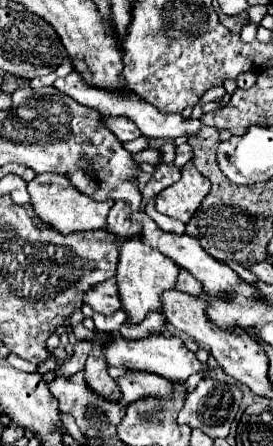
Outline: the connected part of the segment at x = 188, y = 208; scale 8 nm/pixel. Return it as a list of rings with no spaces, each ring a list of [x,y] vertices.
[[[189,161],[181,169],[181,179],[175,185],[163,189],[155,197],[155,209],[163,215],[169,215],[173,219],[187,223],[191,219],[191,215],[195,213],[195,209],[205,199],[209,189],[211,189],[209,179],[205,175],[201,175],[195,169],[195,165]]]

